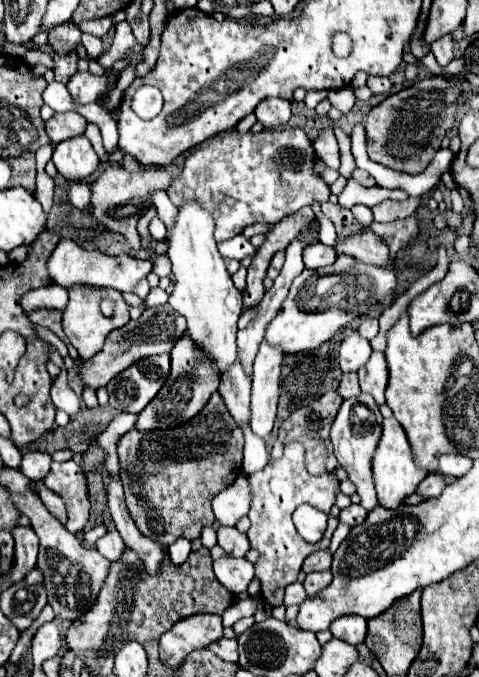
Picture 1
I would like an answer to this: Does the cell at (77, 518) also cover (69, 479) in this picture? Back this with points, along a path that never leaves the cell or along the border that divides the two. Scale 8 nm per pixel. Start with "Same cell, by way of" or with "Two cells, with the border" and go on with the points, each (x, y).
Same cell, by way of (74, 499)

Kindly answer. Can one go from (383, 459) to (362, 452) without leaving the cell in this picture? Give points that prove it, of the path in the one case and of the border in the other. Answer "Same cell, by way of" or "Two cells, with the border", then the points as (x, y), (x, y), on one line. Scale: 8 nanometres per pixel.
Two cells, with the border (379, 504), (373, 478), (373, 456), (382, 436), (383, 419)

